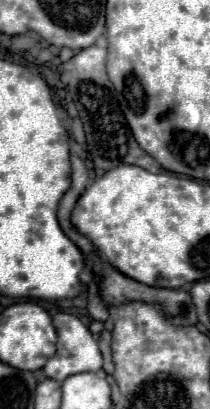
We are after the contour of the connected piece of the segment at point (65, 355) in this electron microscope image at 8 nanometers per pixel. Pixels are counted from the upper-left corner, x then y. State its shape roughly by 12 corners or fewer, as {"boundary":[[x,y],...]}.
{"boundary":[[72,314],[52,318],[58,342],[44,374],[66,380],[98,372],[102,354]]}

